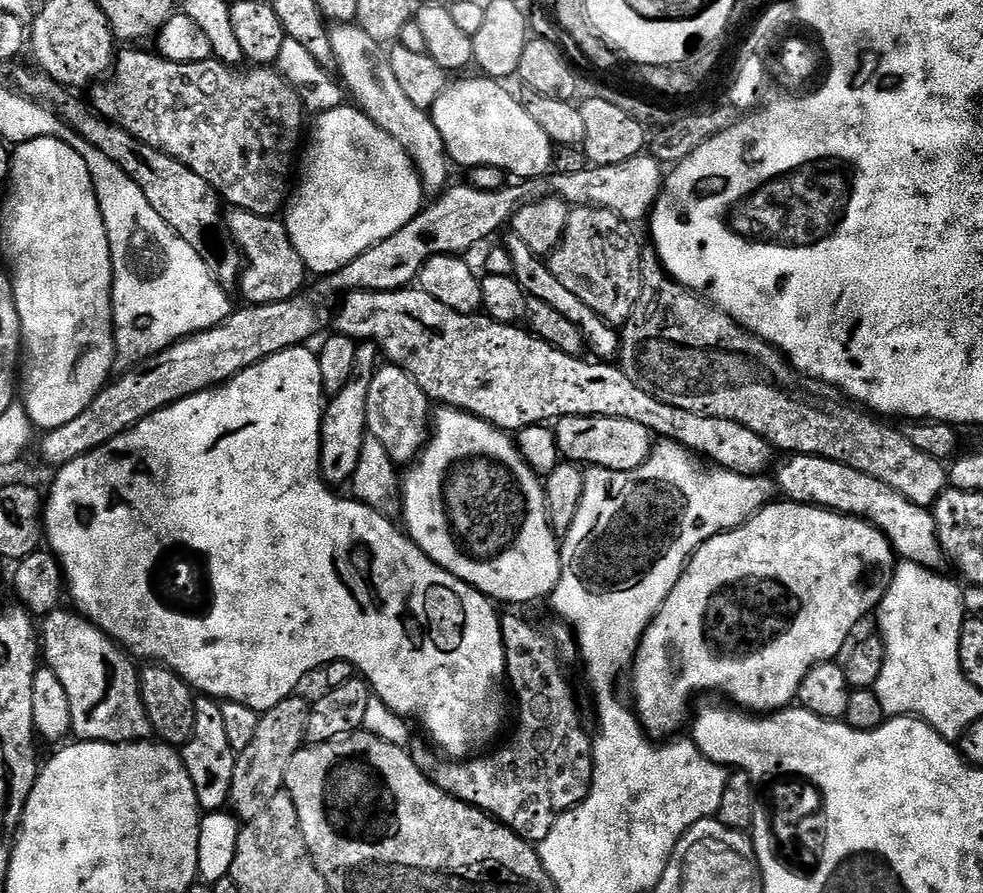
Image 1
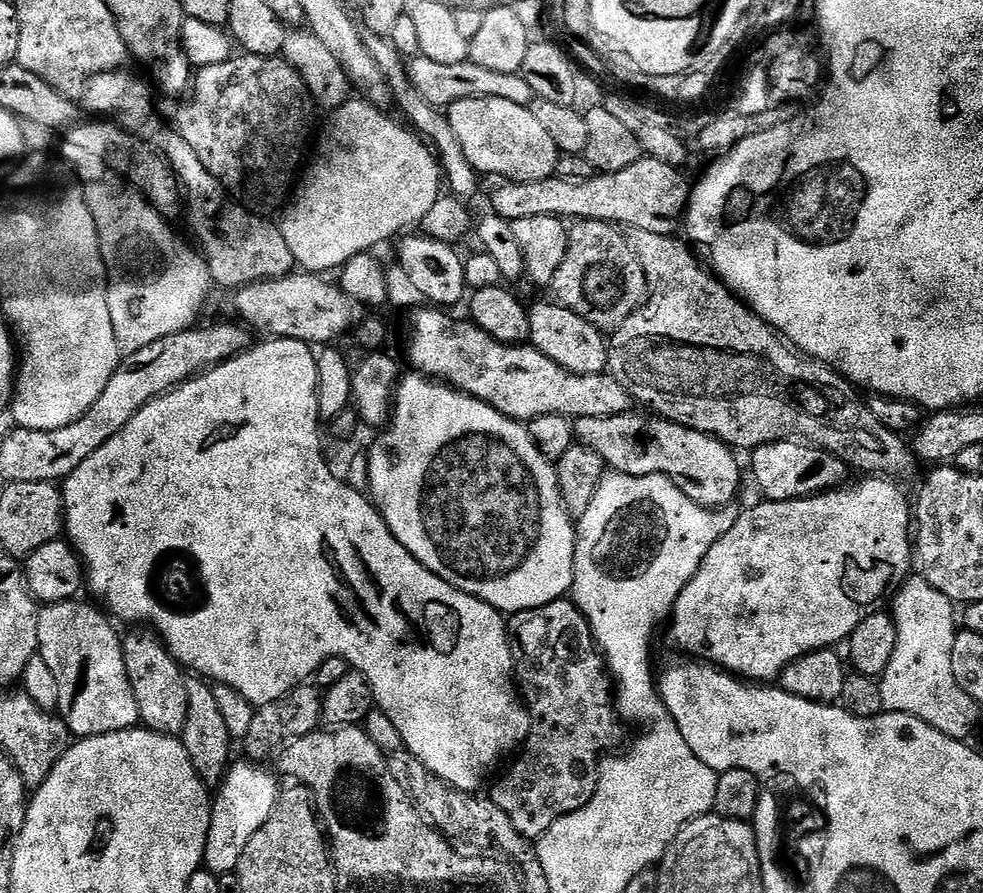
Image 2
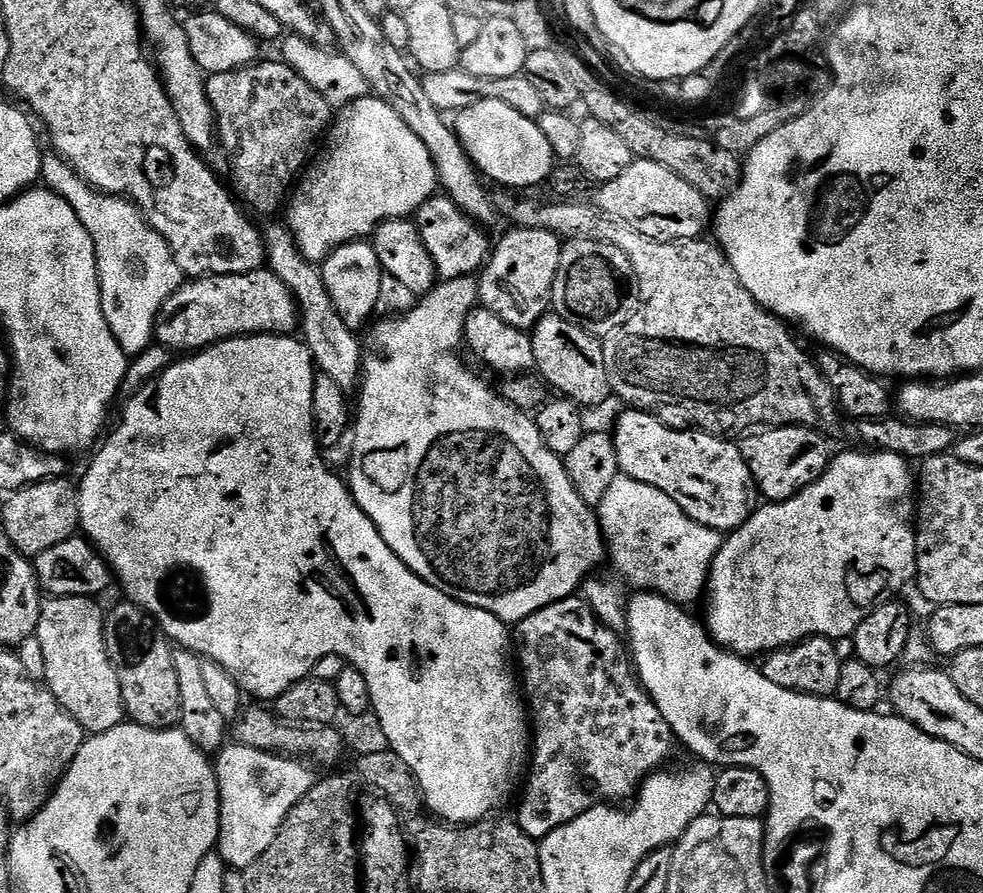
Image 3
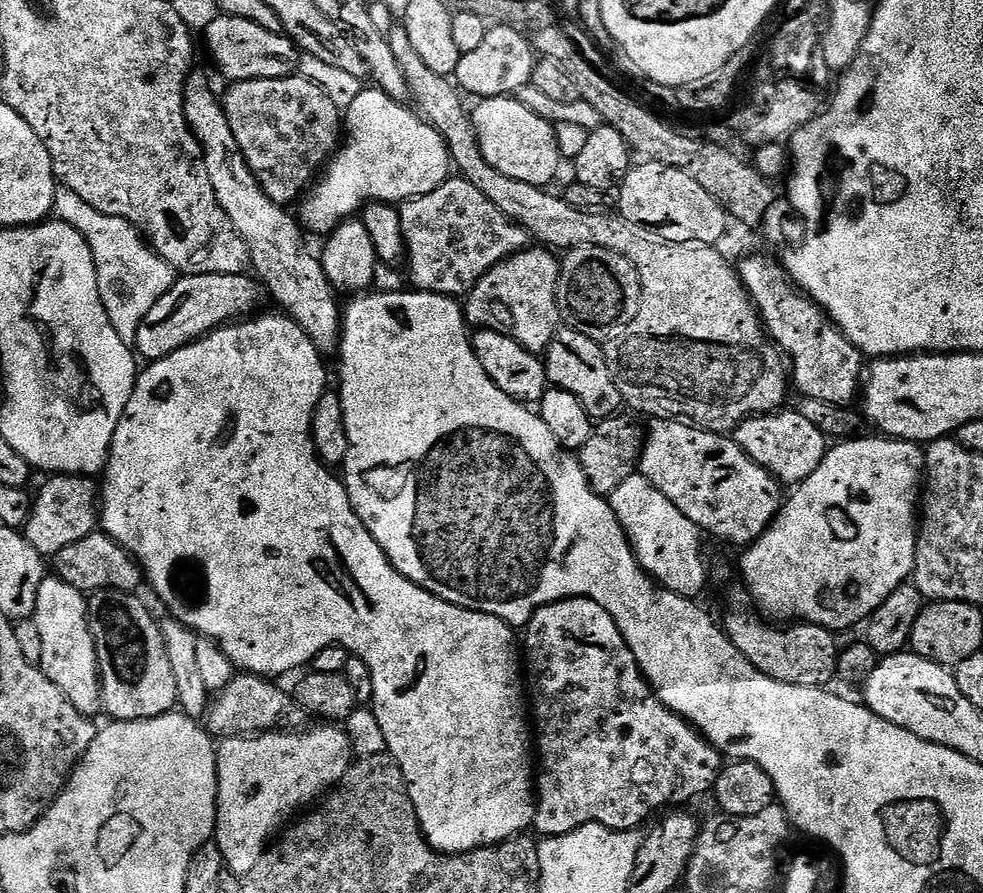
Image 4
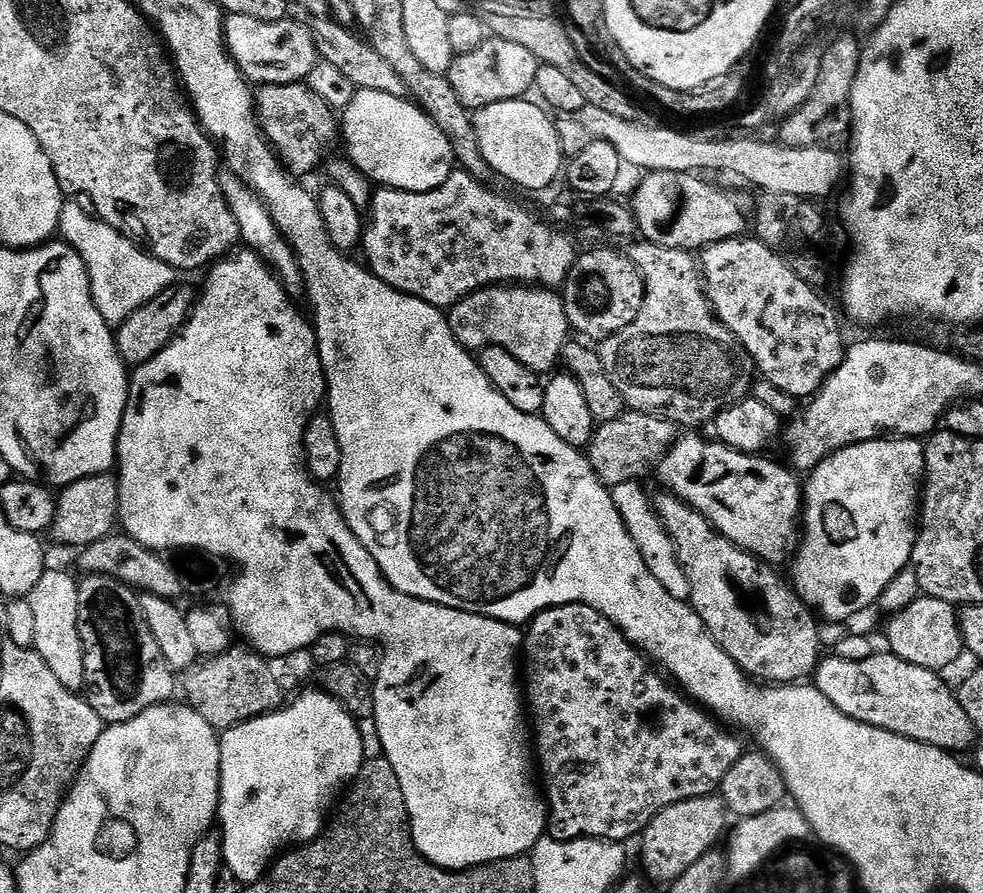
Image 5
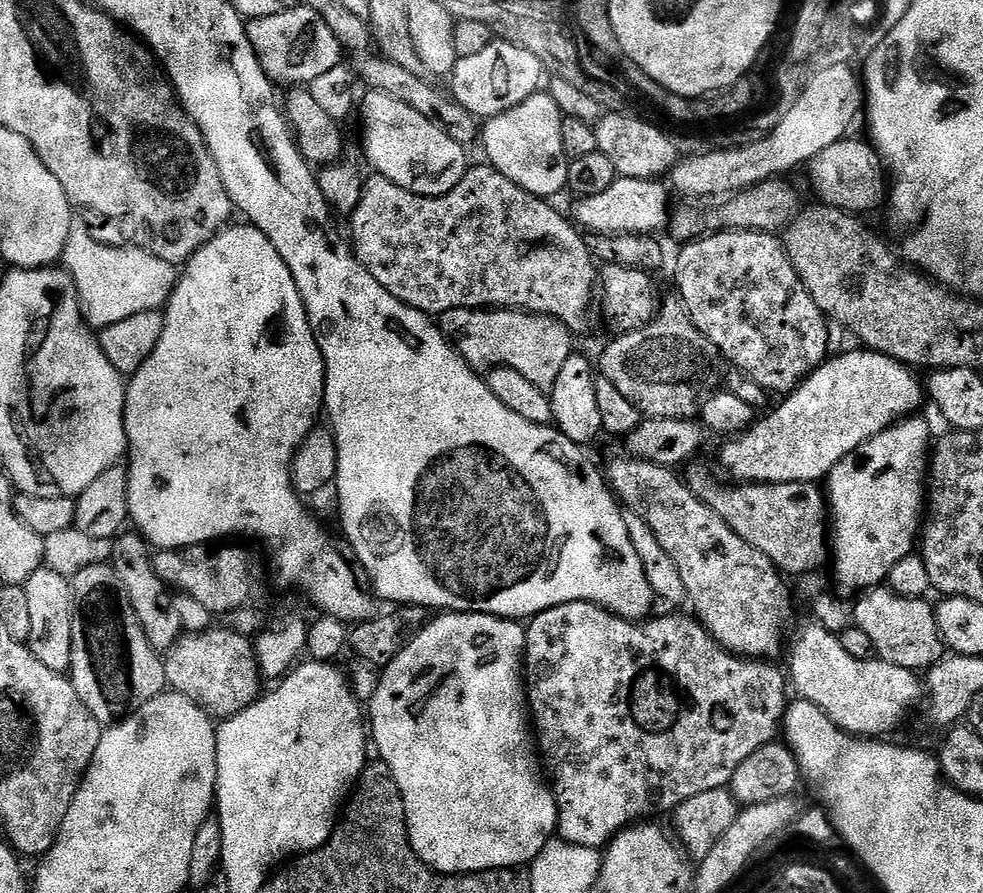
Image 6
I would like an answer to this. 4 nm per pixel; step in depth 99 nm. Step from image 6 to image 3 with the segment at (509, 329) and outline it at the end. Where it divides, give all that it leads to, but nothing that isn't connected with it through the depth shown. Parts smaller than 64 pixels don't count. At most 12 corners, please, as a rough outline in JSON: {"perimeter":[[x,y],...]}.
{"perimeter":[[509,227],[479,303],[525,330],[549,315],[564,244]]}

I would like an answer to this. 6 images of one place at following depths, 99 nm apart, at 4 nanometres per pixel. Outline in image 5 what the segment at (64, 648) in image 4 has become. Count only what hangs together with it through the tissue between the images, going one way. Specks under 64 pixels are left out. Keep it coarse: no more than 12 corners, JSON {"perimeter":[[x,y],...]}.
{"perimeter":[[49,567],[27,597],[34,650],[84,687],[77,577]]}

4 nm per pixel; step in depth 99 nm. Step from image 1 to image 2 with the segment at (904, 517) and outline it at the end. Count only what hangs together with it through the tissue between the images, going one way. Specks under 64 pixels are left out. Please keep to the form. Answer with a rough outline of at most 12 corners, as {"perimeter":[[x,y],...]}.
{"perimeter":[[779,440],[755,449],[765,501],[841,487],[848,465],[825,448]]}

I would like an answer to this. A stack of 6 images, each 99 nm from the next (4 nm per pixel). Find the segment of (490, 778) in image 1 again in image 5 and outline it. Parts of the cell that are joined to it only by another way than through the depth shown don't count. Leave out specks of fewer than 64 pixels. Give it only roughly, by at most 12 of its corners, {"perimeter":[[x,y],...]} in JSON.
{"perimeter":[[585,604],[522,680],[553,840],[628,842],[746,745]]}

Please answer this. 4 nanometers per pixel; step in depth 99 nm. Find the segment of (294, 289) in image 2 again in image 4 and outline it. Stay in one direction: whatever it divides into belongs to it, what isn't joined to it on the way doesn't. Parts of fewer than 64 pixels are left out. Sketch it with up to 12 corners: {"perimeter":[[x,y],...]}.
{"perimeter":[[181,275],[138,326],[135,355],[161,360],[251,317],[260,281]]}

